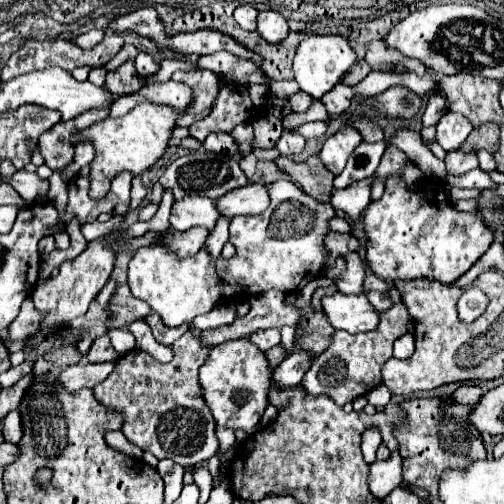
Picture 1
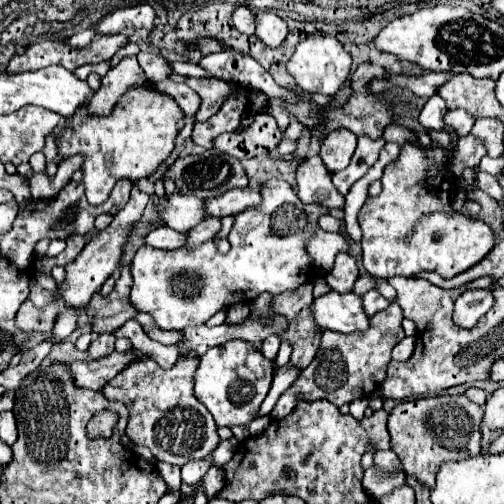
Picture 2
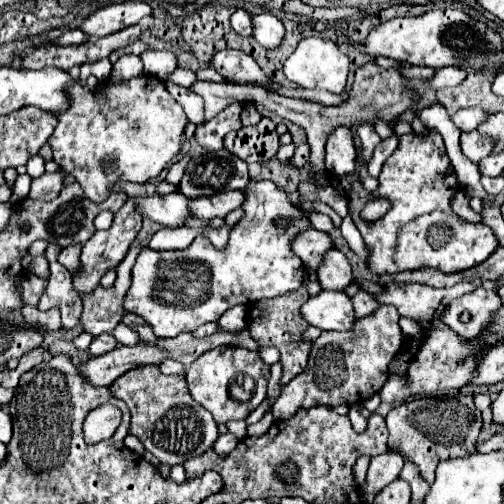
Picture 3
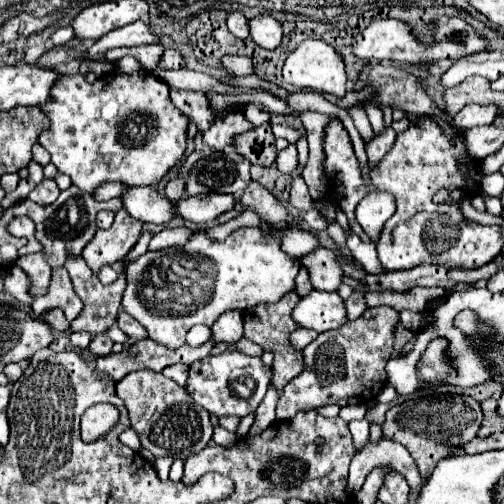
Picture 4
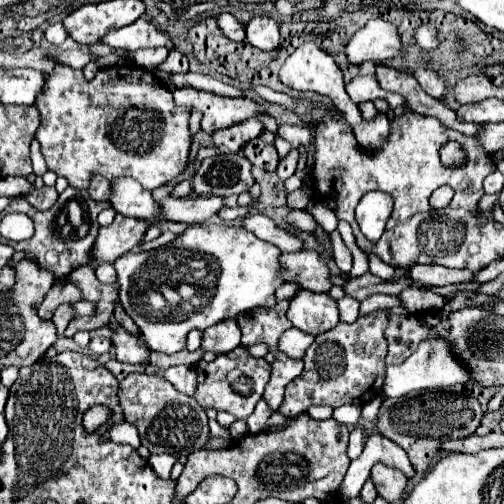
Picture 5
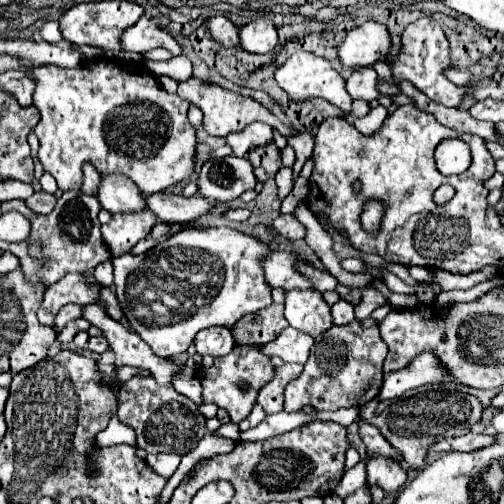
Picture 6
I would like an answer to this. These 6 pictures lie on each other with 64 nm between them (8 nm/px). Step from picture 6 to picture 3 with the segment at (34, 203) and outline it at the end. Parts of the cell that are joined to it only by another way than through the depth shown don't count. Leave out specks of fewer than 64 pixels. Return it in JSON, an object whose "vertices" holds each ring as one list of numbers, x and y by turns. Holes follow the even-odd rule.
{"vertices":[[62,172,56,174,42,174,40,178,32,180,30,198,32,200,54,200,62,188]]}

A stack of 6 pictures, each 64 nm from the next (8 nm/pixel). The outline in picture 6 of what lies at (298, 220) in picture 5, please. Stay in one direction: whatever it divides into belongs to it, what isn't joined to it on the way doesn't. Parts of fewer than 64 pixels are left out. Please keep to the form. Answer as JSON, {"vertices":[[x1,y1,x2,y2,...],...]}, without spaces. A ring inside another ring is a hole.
{"vertices":[[282,214,282,216,278,216,276,220,272,220,270,228,272,228,272,232,274,232,278,238,284,238,284,240,288,240,288,242,300,240,300,238,304,238,304,234,306,234,304,226,294,218,294,214]]}

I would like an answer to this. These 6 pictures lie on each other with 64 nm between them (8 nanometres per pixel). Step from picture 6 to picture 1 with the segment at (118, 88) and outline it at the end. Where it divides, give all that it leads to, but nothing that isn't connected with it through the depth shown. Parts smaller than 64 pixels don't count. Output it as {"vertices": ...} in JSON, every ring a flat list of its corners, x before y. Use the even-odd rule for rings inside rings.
{"vertices":[[140,102,136,104,126,116,120,118,106,118,100,120,76,136,72,136,72,146,76,146,80,140,88,140,96,154,90,162,90,196,92,200,100,200,106,196,110,182,120,172,130,172,134,176,140,176,142,172,150,170,168,150,168,142,172,138,172,130,176,128,176,116,180,116,174,108,152,104,152,102]]}

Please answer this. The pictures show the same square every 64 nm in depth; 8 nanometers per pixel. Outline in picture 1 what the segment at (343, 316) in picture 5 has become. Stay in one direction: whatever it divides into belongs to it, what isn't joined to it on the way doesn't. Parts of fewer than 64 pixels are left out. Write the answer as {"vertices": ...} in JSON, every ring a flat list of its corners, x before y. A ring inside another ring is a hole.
{"vertices":[[368,292,366,294,368,296,368,300,370,300,370,304,376,308,376,310,388,310,390,306,392,306,392,300,386,296,386,294,382,294,382,292]]}

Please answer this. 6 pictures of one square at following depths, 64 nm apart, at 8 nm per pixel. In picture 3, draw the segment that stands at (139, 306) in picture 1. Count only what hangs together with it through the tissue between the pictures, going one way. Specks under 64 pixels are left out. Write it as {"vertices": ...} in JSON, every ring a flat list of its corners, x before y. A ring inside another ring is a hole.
{"vertices":[[144,246,130,248,126,258,118,266,118,278,112,284,112,288,96,286,96,290,92,294,84,296,84,300,82,300,84,310,80,316,80,324,82,324,84,332,98,336,102,332,112,332,120,324,120,320,124,316,122,300,130,288,130,270,142,248]]}

